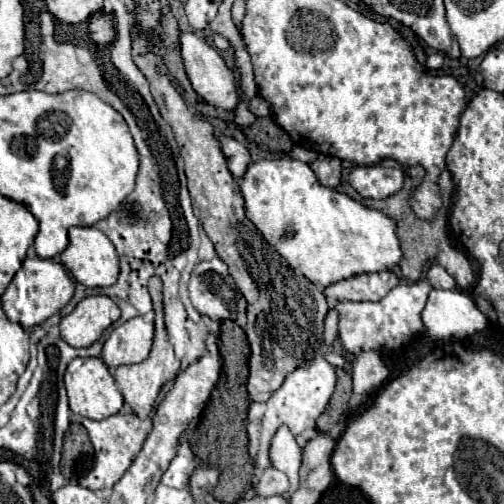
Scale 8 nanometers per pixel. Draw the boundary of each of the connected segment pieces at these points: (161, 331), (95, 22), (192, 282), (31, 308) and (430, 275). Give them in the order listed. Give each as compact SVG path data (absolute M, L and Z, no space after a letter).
M153 275L149 279L149 293L151 293L151 299L153 299L153 309L155 309L155 337L153 337L153 349L149 353L149 357L137 365L121 365L115 369L113 377L117 381L117 387L119 391L123 393L125 397L125 403L141 417L149 417L153 405L155 405L155 399L161 391L161 387L175 379L177 373L179 373L179 359L175 357L173 353L173 345L169 343L167 339L167 331L165 331L165 325L163 325L163 303L161 303L161 279L157 275Z
M99 11L95 15L91 15L89 19L89 37L93 41L93 45L105 49L107 45L113 43L115 39L115 25L113 25L113 15Z
M213 257L211 261L203 261L199 263L189 279L189 295L193 301L193 307L201 313L201 315L209 315L215 321L221 319L233 319L237 321L241 327L245 327L245 297L241 295L235 279L231 277L231 273L227 271L227 265L219 259Z
M27 257L1 297L3 311L11 323L21 323L21 327L29 331L31 327L55 315L61 307L65 307L73 297L73 291L75 291L75 283L71 281L69 273L61 263L57 263L55 259Z
M431 265L427 271L427 281L435 287L435 289L457 289L455 279L441 267L441 265Z

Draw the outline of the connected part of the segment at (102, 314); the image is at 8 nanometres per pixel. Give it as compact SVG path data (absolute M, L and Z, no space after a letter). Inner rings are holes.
M107 295L85 297L77 307L61 319L61 337L73 347L93 345L103 331L119 319L117 303Z

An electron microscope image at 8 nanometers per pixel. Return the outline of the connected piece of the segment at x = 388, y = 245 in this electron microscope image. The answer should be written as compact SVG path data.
M297 159L251 163L239 187L245 197L247 219L261 231L263 239L289 267L321 289L355 275L389 271L403 259L395 219L343 191L321 185L313 169Z

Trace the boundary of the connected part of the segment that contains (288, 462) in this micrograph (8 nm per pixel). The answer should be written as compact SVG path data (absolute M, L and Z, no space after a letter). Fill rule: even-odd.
M281 427L271 441L271 463L275 469L287 473L291 481L291 491L299 485L299 467L301 467L301 449L295 443L295 437L287 427Z

